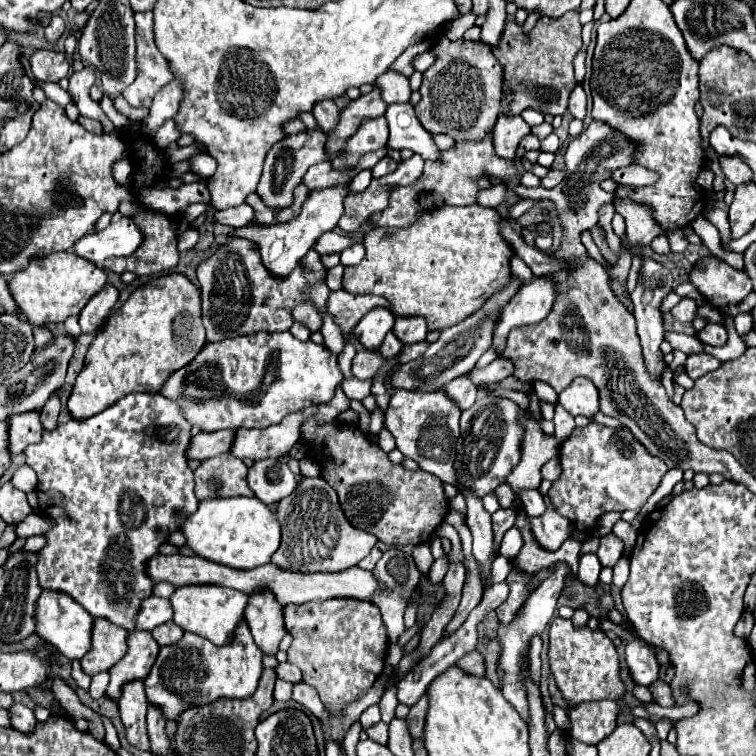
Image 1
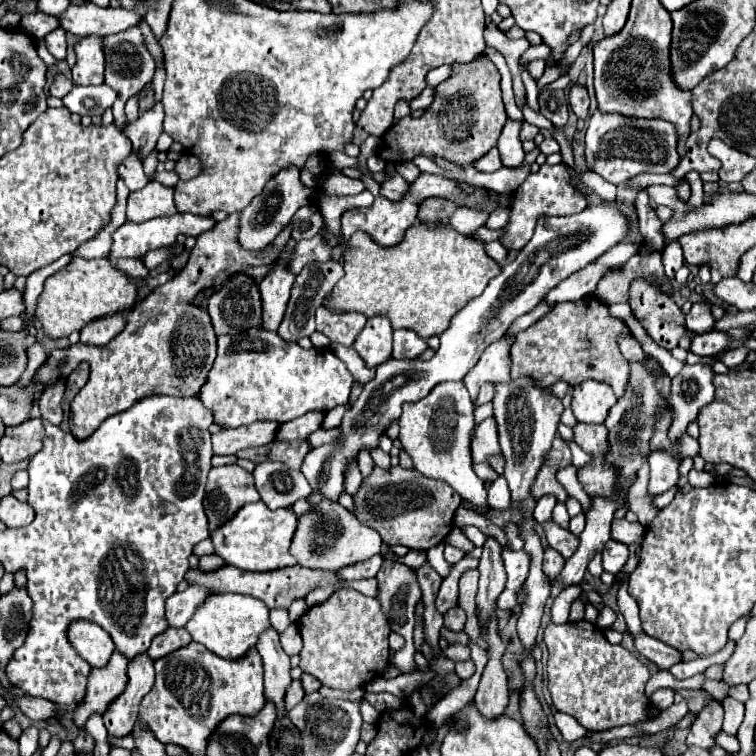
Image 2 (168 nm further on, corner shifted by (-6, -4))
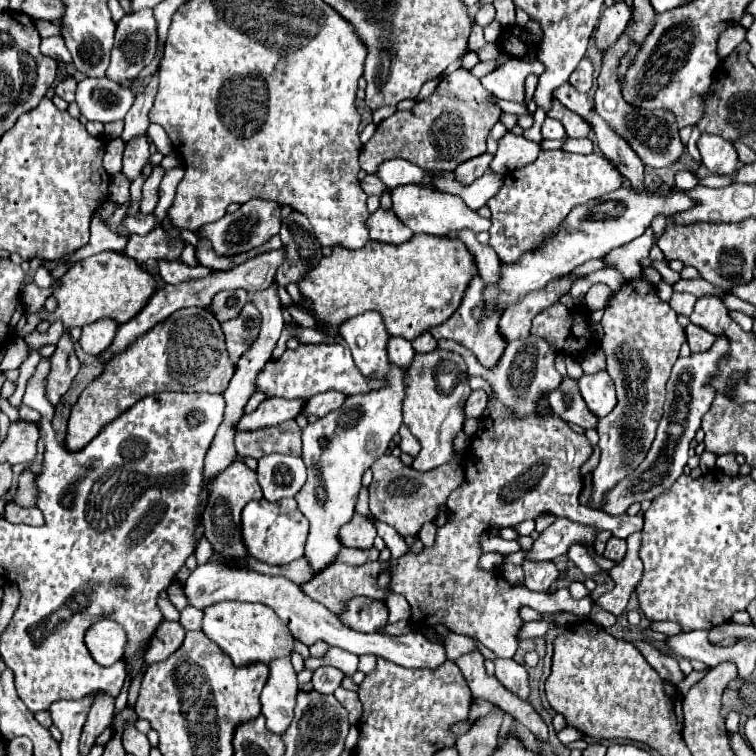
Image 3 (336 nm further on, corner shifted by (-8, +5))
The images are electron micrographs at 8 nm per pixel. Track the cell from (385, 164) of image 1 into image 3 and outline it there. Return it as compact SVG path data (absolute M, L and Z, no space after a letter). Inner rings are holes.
M401 185L391 191L393 197L393 211L395 215L413 231L413 233L429 233L429 235L445 235L447 231L461 231L465 227L473 229L475 233L487 231L491 221L477 215L477 211L471 211L459 195L439 193L433 189L423 189L417 185Z

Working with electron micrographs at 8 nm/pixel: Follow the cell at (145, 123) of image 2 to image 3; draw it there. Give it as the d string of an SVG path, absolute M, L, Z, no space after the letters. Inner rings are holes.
M141 135L141 137L137 137L125 145L121 173L125 177L129 177L129 181L135 181L143 173L147 159L149 159L149 141L145 135Z

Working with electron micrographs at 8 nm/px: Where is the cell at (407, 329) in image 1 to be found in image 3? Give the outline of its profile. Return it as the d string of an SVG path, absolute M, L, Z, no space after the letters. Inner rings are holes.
M391 337L389 339L389 345L387 345L387 355L389 355L389 361L397 367L407 367L411 365L413 361L413 355L415 355L415 349L411 347L411 341L407 339L401 339L401 337Z

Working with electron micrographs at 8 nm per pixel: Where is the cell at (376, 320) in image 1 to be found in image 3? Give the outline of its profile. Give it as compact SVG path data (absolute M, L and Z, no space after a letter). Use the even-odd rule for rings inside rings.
M369 311L357 315L341 325L341 337L345 339L347 347L353 353L353 361L357 369L365 377L385 379L389 373L389 359L387 359L387 331L379 313Z

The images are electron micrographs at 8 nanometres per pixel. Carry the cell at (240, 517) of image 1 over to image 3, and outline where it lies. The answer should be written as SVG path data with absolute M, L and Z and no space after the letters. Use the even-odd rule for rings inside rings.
M295 499L281 501L251 501L243 509L243 541L251 557L267 563L267 565L283 565L299 559L303 555L305 537L309 533L309 521L299 511Z

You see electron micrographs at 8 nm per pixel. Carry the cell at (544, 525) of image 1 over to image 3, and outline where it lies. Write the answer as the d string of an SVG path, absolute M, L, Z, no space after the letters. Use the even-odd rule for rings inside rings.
M525 561L523 571L525 587L531 591L547 591L559 575L553 561Z

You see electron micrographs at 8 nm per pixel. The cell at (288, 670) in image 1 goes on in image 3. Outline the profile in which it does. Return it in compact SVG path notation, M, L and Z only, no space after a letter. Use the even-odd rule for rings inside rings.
M319 667L319 669L313 671L311 683L313 683L317 693L331 695L339 687L341 679L343 679L343 673L339 669L335 669L335 667Z

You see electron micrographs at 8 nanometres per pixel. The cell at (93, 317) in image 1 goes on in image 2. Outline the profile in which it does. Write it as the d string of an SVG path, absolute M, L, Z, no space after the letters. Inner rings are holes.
M121 312L103 316L103 318L95 318L87 326L81 328L81 342L83 344L93 344L93 346L105 346L123 328L125 328L125 322L123 322L123 314Z

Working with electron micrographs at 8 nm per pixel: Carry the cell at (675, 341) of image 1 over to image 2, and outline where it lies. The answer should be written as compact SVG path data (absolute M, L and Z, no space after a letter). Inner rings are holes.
M735 348L735 350L729 350L727 354L723 354L723 360L721 360L721 362L723 362L725 366L729 366L729 368L731 368L731 366L739 366L739 364L745 362L745 356L747 356L747 354L749 354L747 348L745 348L745 350L743 350L743 348Z

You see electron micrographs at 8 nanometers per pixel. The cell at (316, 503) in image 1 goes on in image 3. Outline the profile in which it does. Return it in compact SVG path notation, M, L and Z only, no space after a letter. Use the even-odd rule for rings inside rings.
M357 513L353 515L353 519L349 523L345 523L341 527L341 545L343 547L369 549L369 547L373 547L375 537L377 537L375 525Z

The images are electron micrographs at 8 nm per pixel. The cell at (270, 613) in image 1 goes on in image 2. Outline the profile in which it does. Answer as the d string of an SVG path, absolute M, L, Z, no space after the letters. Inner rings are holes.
M267 628L259 636L257 650L263 658L263 668L265 668L265 698L275 702L281 718L285 714L283 694L291 684L291 674L289 674L291 664L289 664L289 656L285 654L279 642L279 632L275 628Z

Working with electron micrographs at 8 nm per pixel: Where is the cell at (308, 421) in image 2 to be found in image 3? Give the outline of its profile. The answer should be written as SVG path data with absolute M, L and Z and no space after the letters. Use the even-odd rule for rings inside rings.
M329 391L329 393L319 393L317 397L311 397L305 405L303 415L315 415L315 417L323 417L335 409L339 409L345 403L345 393L337 393L337 391Z

